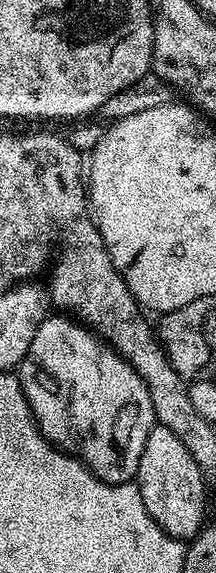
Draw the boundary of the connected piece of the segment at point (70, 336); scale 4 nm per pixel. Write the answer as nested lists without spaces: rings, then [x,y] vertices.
[[[48,314],[47,318],[43,320],[43,324],[37,329],[37,335],[33,337],[33,345],[29,345],[29,353],[25,353],[23,362],[17,368],[17,374],[19,384],[23,386],[23,392],[31,406],[31,414],[35,416],[35,424],[39,426],[39,433],[45,436],[52,445],[58,445],[64,452],[82,459],[84,465],[98,479],[106,483],[130,483],[138,476],[141,449],[145,449],[145,441],[149,437],[152,427],[156,426],[155,410],[151,404],[147,387],[141,381],[139,374],[108,343],[103,342],[94,331],[84,327],[82,323],[68,317],[66,314]]]

